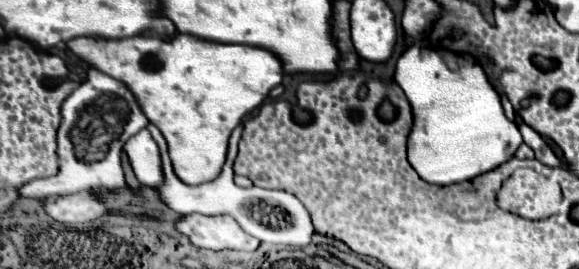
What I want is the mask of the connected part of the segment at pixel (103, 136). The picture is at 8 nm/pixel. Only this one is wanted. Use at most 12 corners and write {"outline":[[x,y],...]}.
{"outline":[[96,69],[62,103],[60,171],[22,197],[126,189],[122,147],[148,125]]}

